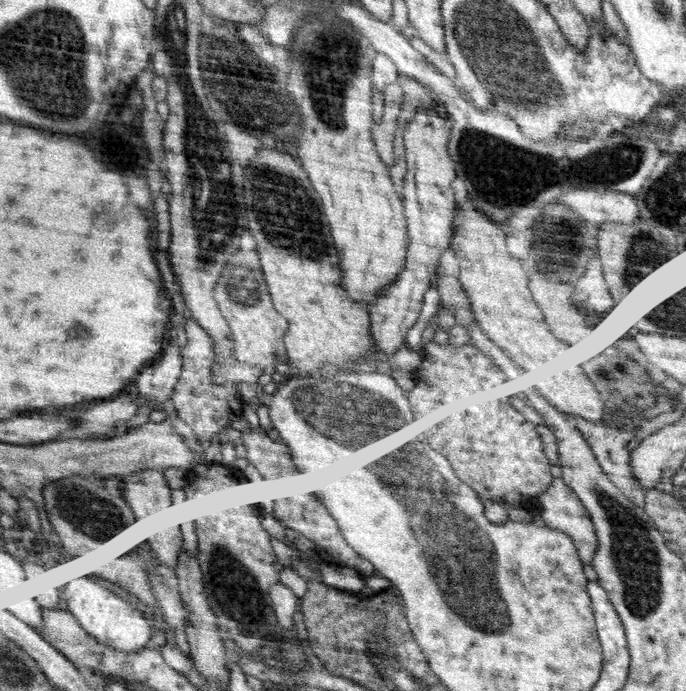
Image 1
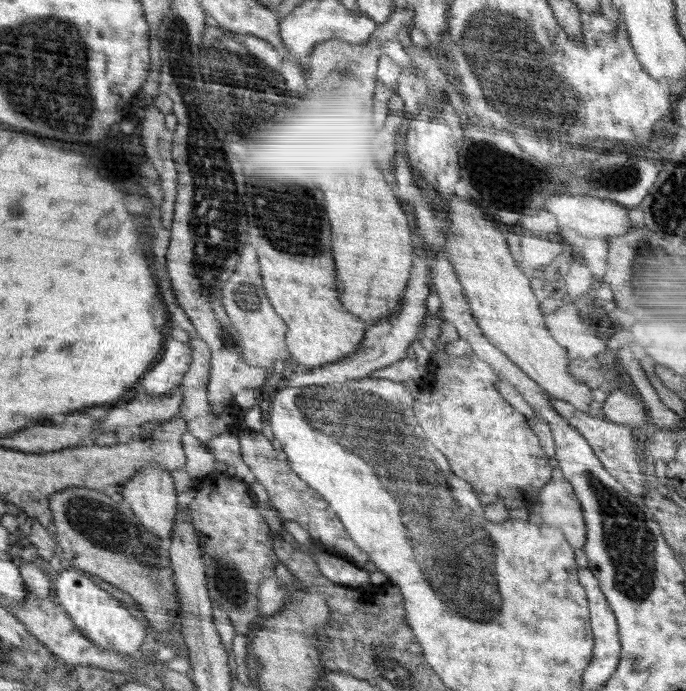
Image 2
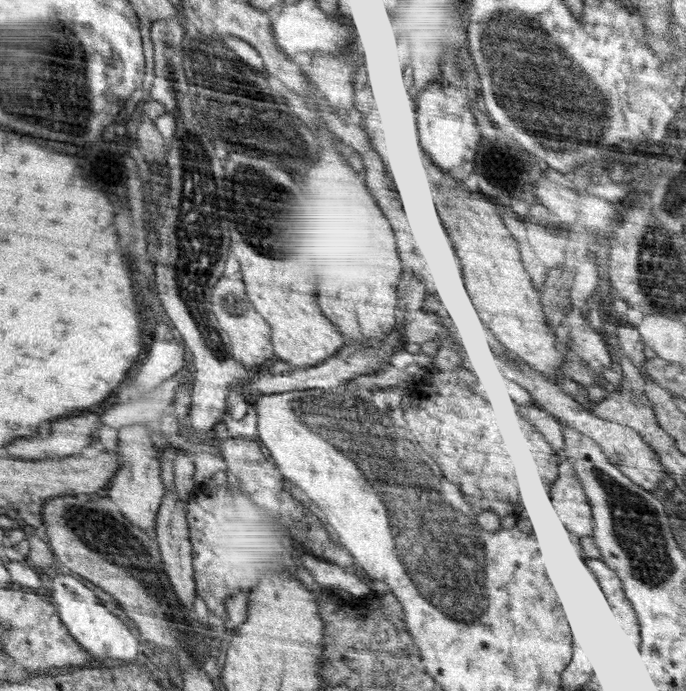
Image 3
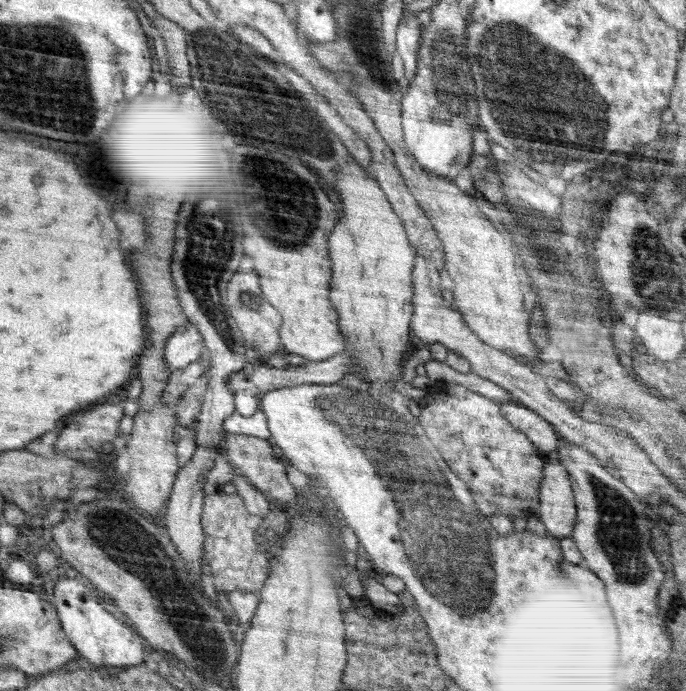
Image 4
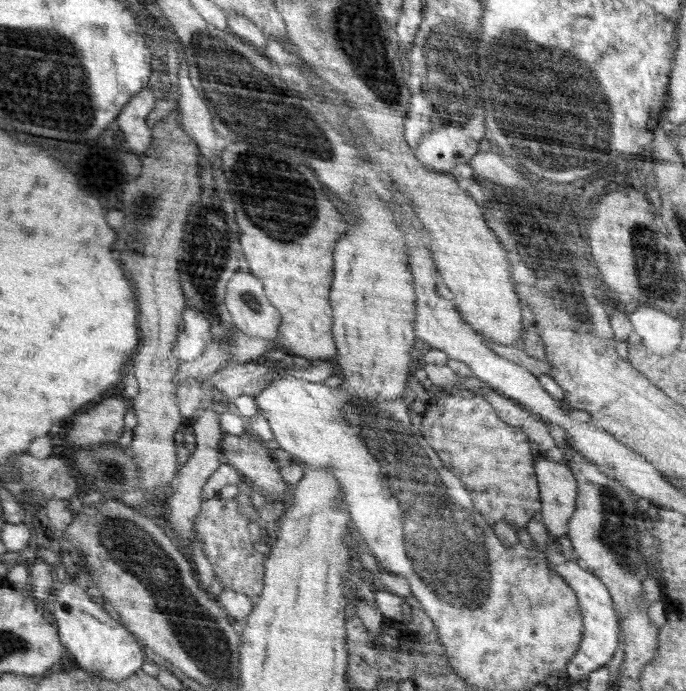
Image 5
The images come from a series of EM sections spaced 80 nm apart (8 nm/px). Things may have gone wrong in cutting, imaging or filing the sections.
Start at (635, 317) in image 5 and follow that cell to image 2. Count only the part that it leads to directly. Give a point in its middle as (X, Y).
(678, 349)

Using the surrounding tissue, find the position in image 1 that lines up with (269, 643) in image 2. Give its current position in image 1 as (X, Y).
(273, 651)

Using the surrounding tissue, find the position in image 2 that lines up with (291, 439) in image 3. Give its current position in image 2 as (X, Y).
(301, 435)

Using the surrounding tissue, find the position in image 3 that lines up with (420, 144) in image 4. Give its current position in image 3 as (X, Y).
(432, 139)

